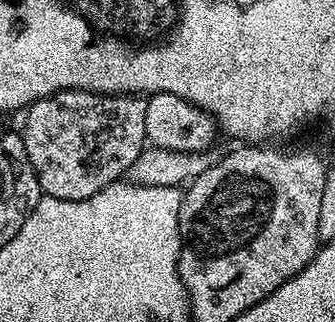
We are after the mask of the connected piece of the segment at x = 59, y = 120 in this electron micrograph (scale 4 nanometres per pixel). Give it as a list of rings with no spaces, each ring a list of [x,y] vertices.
[[[58,90],[24,111],[25,127],[19,130],[27,148],[27,160],[41,185],[41,193],[55,200],[87,200],[112,182],[128,175],[131,164],[146,149],[146,99],[135,94],[96,94],[90,90]]]

